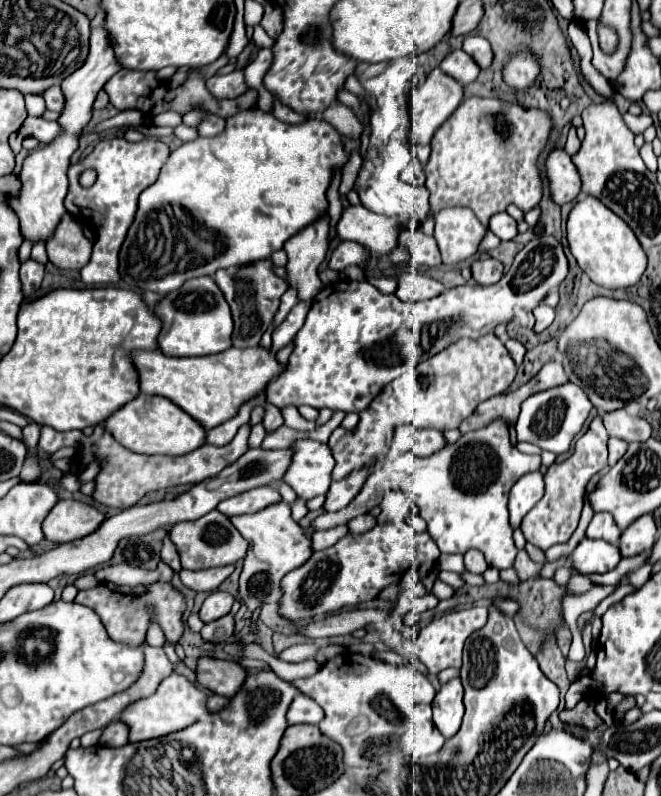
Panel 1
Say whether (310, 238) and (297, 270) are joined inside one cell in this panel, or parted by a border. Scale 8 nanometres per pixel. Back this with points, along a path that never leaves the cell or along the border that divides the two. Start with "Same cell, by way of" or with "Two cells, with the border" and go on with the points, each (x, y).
Same cell, by way of (303, 254)

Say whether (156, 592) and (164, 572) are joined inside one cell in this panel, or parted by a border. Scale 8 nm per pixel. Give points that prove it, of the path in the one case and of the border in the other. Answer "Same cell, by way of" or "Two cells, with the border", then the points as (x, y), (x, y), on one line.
Two cells, with the border (100, 582), (111, 582), (132, 588), (136, 586), (149, 587), (151, 583), (157, 583), (157, 581), (171, 582)

